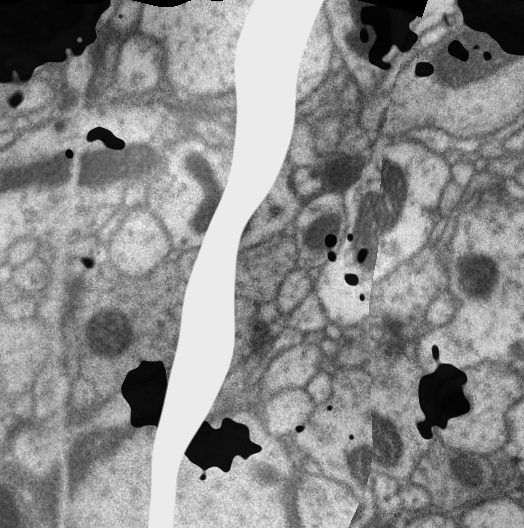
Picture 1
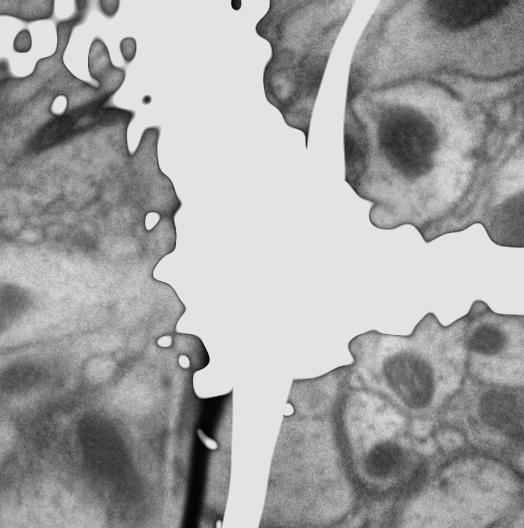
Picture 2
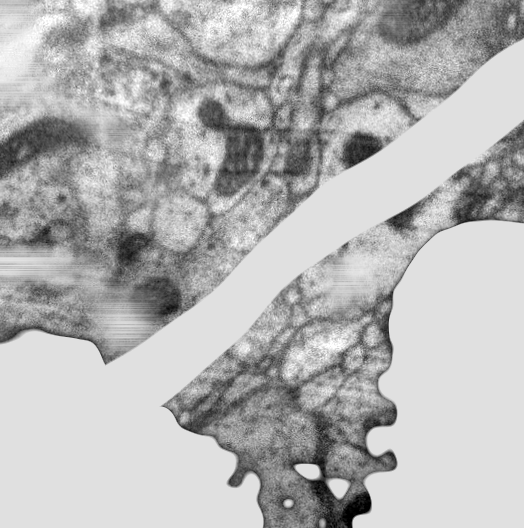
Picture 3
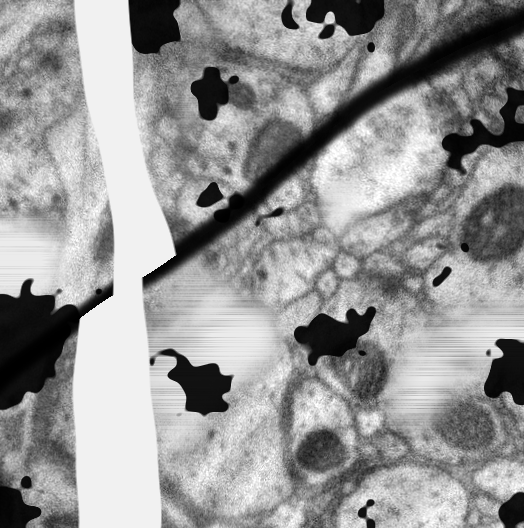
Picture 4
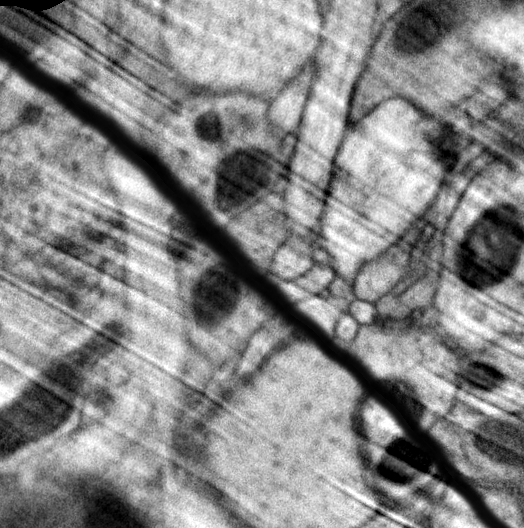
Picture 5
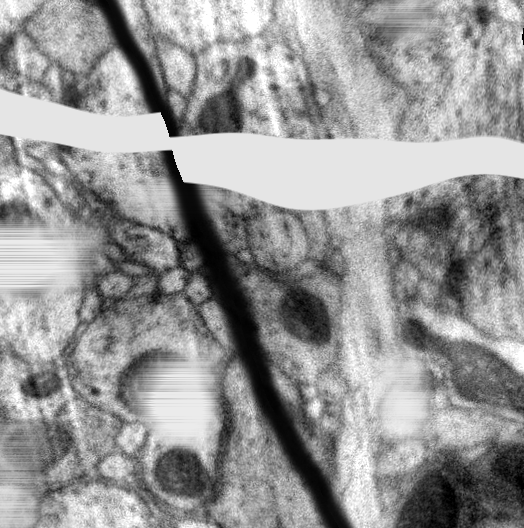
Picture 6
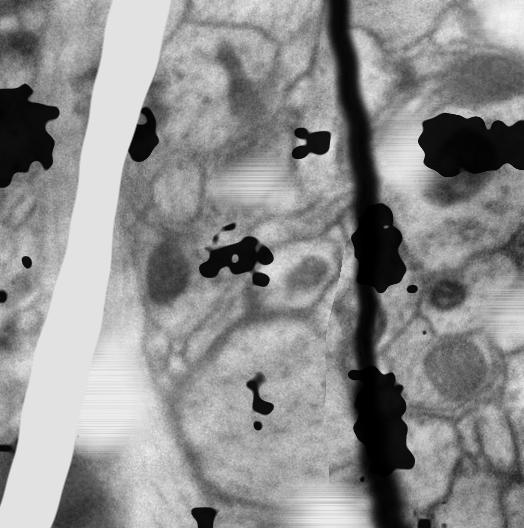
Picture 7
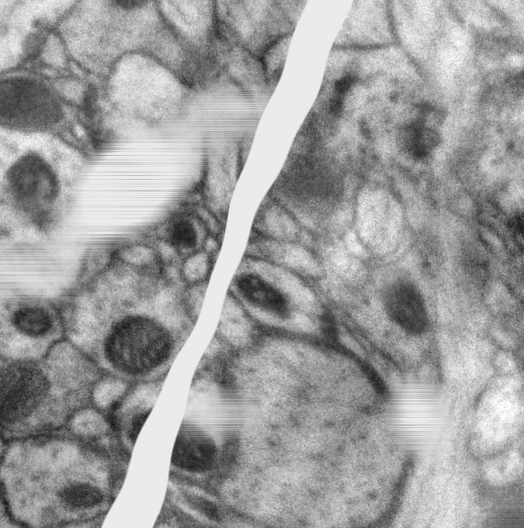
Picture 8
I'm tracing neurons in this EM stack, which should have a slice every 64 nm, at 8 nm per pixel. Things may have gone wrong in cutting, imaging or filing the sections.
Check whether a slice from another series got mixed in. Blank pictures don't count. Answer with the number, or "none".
none

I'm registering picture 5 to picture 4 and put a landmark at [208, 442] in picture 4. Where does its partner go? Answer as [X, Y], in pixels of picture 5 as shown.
[273, 472]

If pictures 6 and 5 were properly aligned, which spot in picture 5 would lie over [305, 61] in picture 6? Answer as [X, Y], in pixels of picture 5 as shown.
[142, 126]

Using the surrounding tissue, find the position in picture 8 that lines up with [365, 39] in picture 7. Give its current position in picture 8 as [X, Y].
[123, 64]

